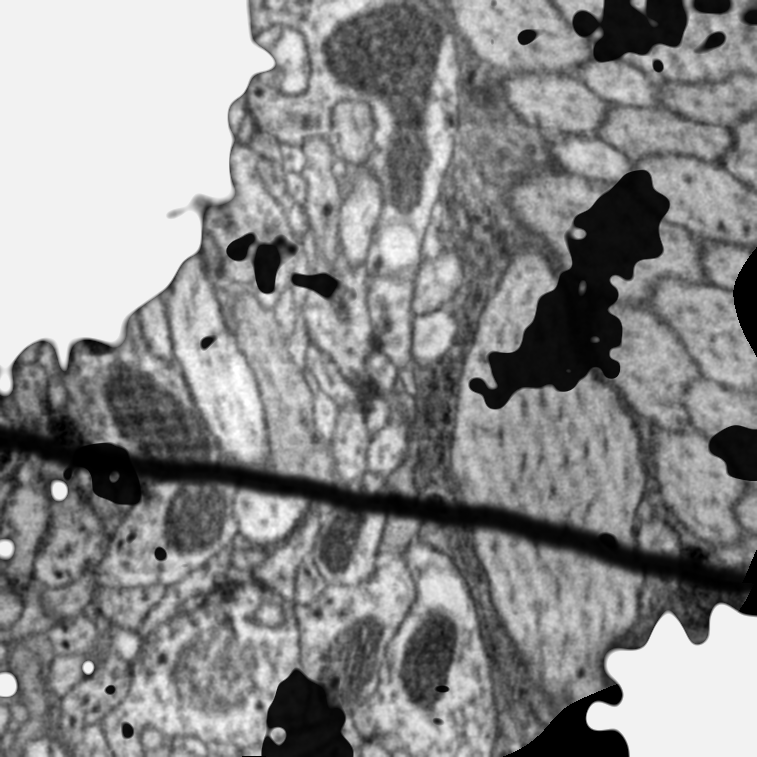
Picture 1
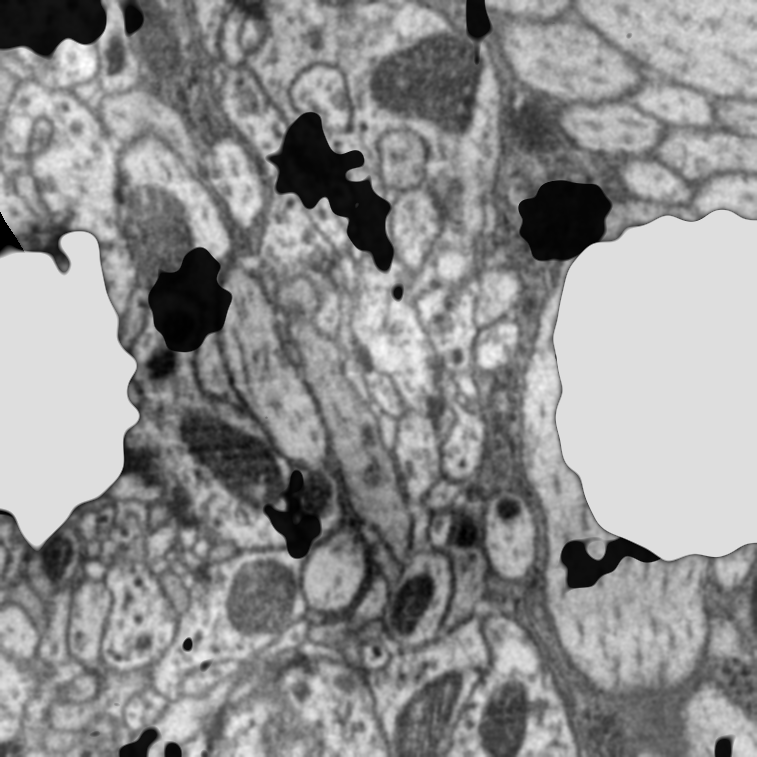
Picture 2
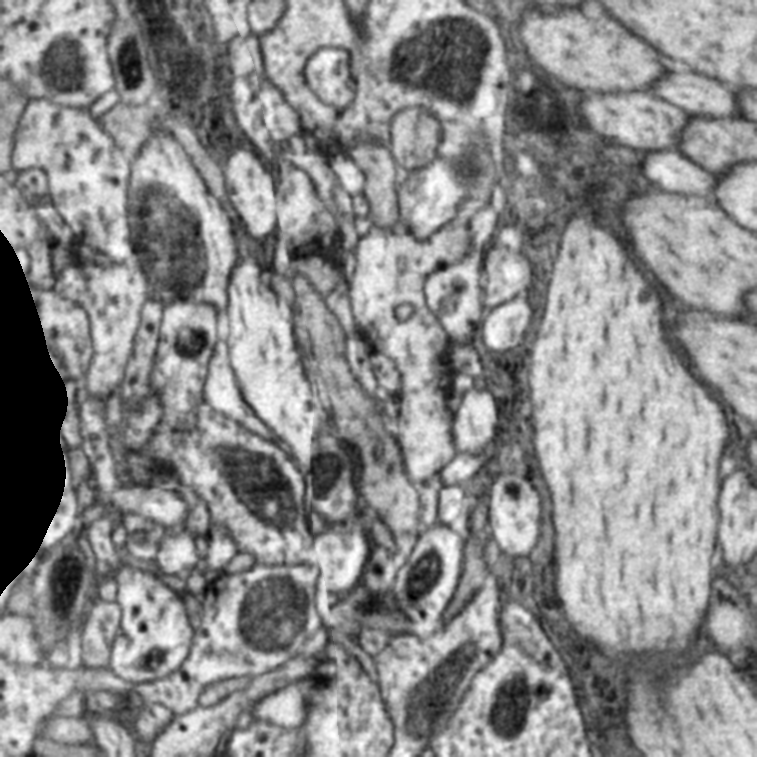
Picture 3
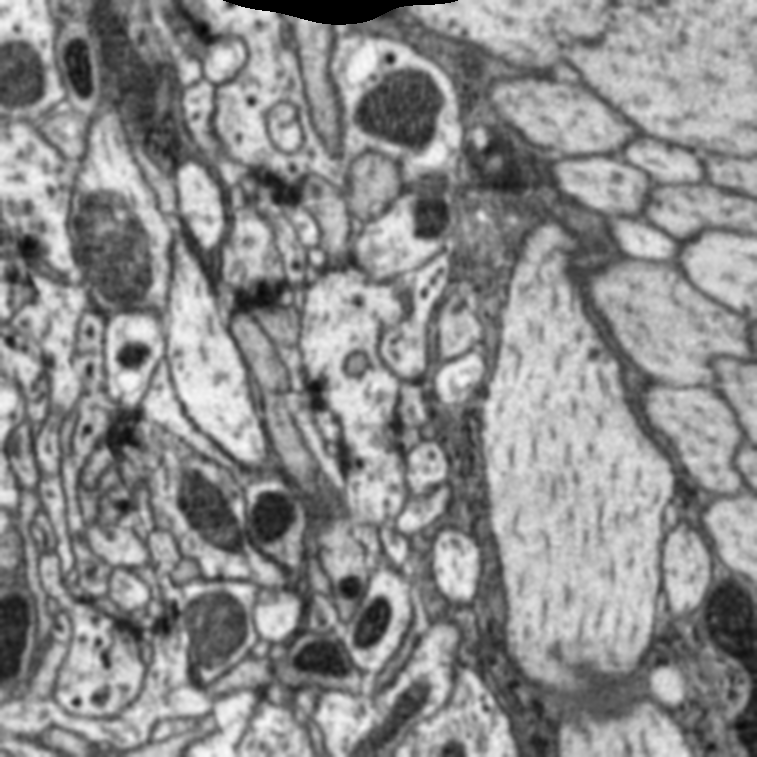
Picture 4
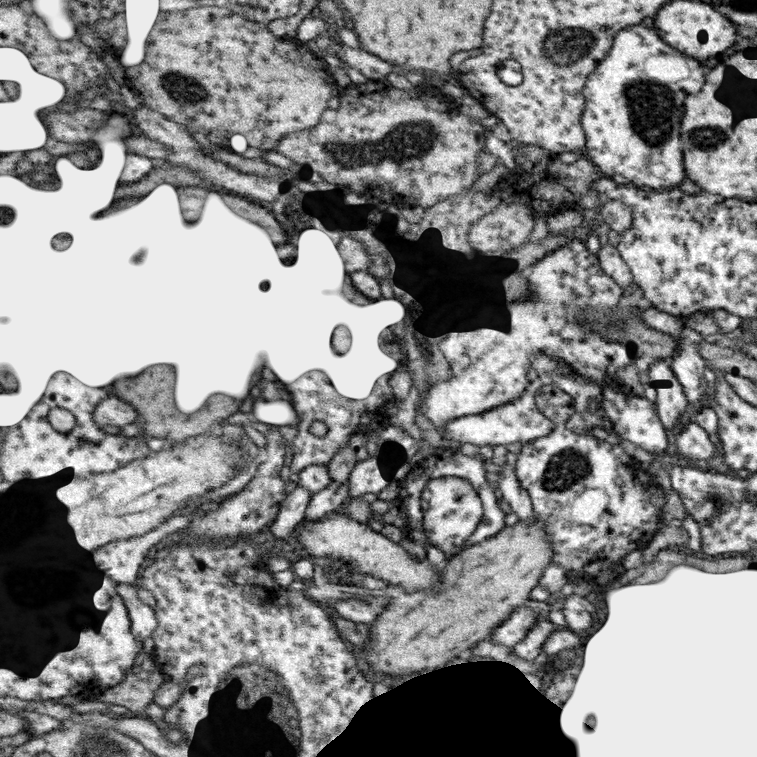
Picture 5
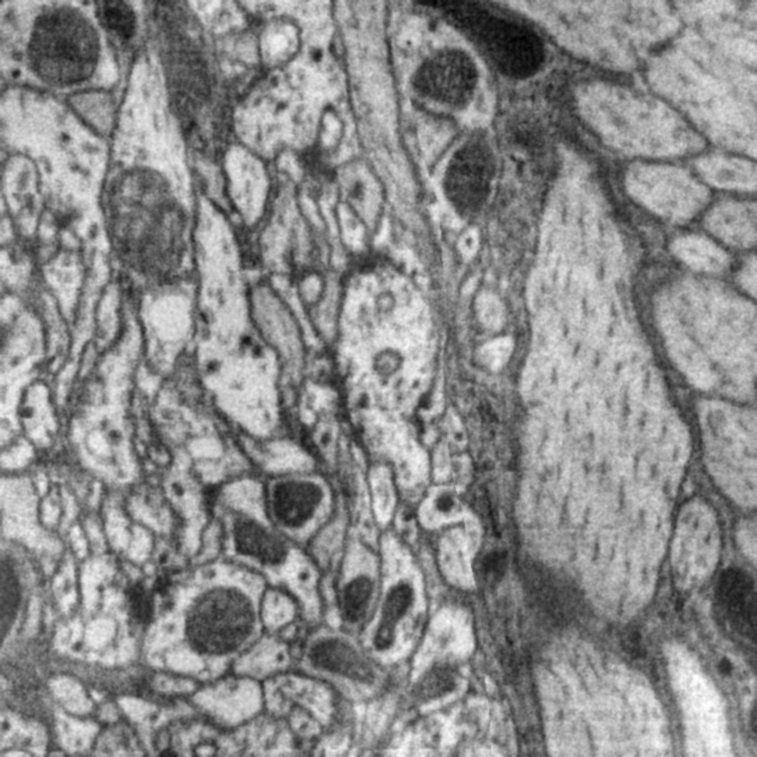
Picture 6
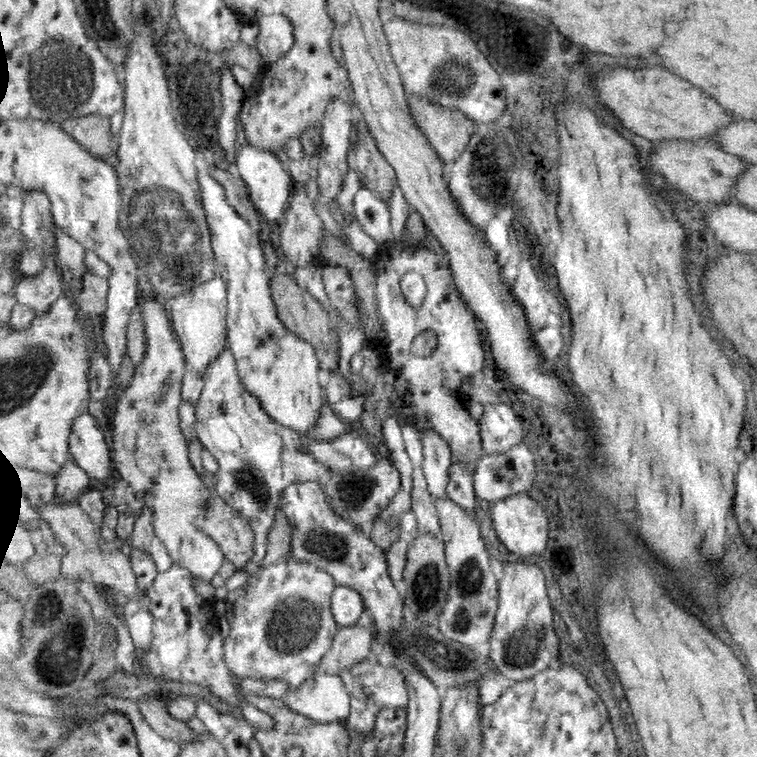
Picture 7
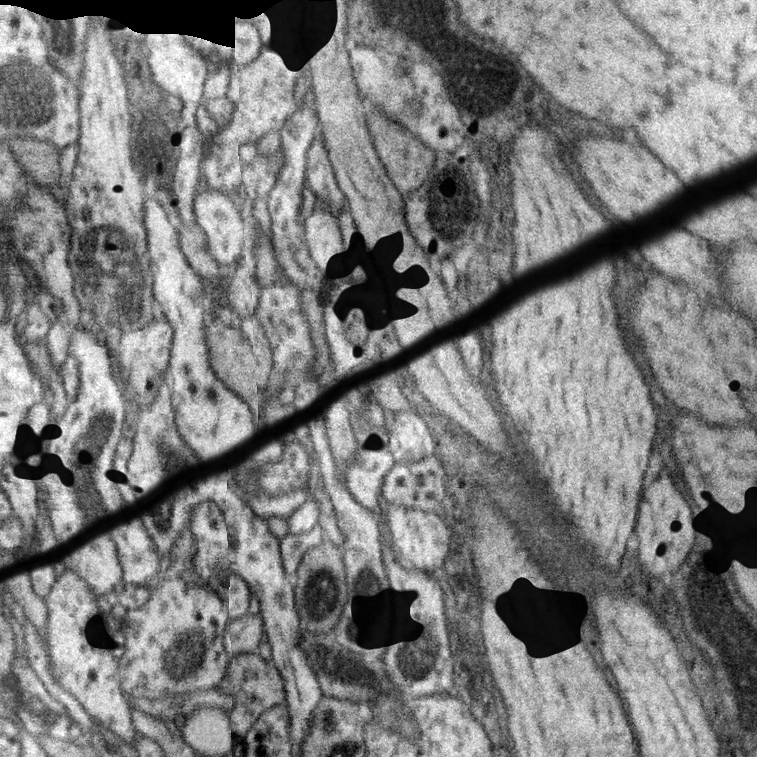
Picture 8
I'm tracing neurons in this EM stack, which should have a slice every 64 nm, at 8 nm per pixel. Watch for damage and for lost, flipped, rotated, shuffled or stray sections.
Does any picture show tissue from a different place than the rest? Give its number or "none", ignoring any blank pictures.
5

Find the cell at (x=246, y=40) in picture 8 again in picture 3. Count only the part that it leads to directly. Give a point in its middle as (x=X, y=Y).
(x=268, y=8)

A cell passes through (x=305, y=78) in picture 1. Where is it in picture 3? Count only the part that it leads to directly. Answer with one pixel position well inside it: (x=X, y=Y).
(x=328, y=72)

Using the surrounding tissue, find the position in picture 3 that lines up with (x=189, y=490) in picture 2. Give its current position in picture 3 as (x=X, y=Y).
(x=202, y=506)

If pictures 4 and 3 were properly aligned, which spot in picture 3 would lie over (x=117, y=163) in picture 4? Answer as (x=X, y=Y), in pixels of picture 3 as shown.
(x=169, y=150)

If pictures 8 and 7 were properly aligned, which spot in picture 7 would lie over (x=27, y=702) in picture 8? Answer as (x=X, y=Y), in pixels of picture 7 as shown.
(x=141, y=689)

